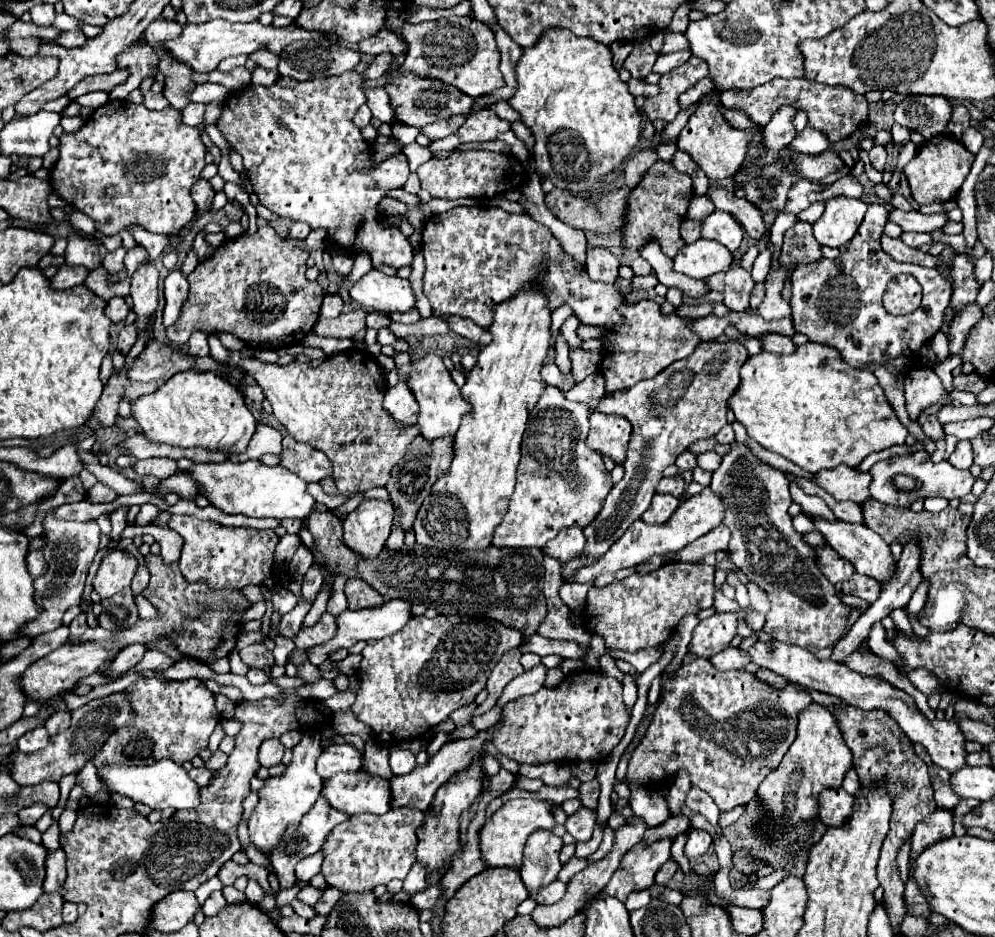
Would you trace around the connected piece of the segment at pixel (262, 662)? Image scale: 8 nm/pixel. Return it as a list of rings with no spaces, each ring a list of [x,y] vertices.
[[[249,644],[243,650],[239,650],[241,660],[251,668],[263,668],[263,666],[273,666],[273,654],[263,646],[263,644]]]

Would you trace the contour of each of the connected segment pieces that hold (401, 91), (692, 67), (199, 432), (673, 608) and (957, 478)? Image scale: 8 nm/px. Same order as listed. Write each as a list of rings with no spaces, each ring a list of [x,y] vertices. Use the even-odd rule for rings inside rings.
[[[405,74],[405,76],[397,76],[391,84],[385,86],[389,98],[391,98],[391,106],[395,110],[395,116],[399,122],[403,124],[431,124],[431,122],[439,122],[443,118],[451,118],[457,114],[465,114],[471,110],[473,102],[471,96],[459,92],[457,88],[443,84],[441,80],[431,80],[431,78],[419,78],[413,74]]]
[[[691,56],[691,60],[687,60],[679,68],[663,74],[659,80],[659,94],[653,98],[647,98],[643,106],[649,120],[653,122],[661,119],[665,122],[673,122],[681,110],[679,96],[691,90],[695,82],[699,82],[705,76],[709,76],[707,64],[697,56]]]
[[[187,370],[169,378],[153,394],[131,404],[131,414],[149,440],[177,448],[207,448],[227,454],[243,454],[255,434],[255,418],[245,406],[243,394],[213,372]]]
[[[671,562],[649,574],[635,572],[605,588],[591,588],[583,610],[585,628],[591,634],[597,632],[603,636],[607,648],[639,652],[649,646],[659,646],[669,638],[683,616],[697,614],[699,610],[713,606],[713,574],[715,568],[707,564]]]
[[[925,450],[909,454],[909,456],[897,456],[897,458],[877,462],[869,470],[869,474],[873,476],[871,486],[869,486],[871,498],[877,502],[883,502],[883,504],[893,504],[893,506],[901,506],[901,508],[907,508],[907,506],[911,506],[913,500],[927,498],[927,496],[941,496],[947,500],[963,498],[965,494],[971,492],[971,488],[975,484],[975,478],[971,476],[969,470],[953,468],[947,460],[933,462]]]

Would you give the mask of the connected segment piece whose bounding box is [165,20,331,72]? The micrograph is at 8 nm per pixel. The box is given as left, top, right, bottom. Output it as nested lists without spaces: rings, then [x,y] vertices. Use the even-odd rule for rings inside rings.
[[[211,20],[205,24],[185,24],[183,26],[183,34],[177,40],[169,40],[165,42],[165,46],[169,48],[169,52],[181,60],[187,62],[195,72],[211,72],[217,68],[217,64],[223,58],[229,56],[239,56],[239,54],[253,54],[259,48],[267,48],[273,54],[281,54],[283,48],[295,40],[329,40],[331,38],[323,32],[311,32],[301,28],[299,24],[289,24],[285,28],[279,26],[265,26],[261,22],[249,22],[249,24],[231,24],[227,20]]]

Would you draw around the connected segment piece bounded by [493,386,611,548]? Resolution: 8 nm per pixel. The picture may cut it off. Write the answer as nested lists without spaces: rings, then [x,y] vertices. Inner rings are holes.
[[[547,386],[545,394],[539,398],[537,406],[533,408],[527,432],[523,434],[521,444],[521,462],[517,468],[517,486],[509,502],[509,512],[505,514],[503,522],[495,528],[493,544],[499,548],[543,548],[549,540],[553,540],[559,530],[569,526],[585,528],[595,520],[601,512],[603,500],[611,490],[611,474],[605,470],[603,458],[585,446],[585,438],[589,432],[589,408],[579,402],[569,402],[563,392],[555,386]]]

